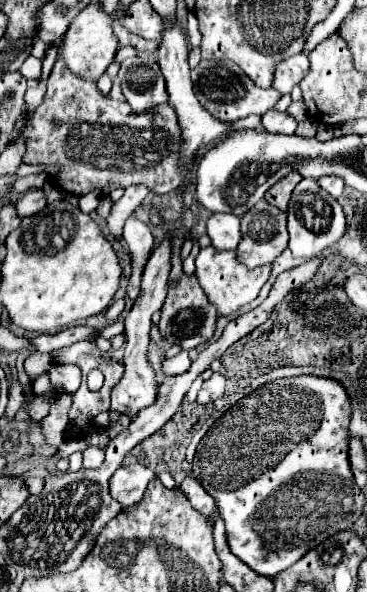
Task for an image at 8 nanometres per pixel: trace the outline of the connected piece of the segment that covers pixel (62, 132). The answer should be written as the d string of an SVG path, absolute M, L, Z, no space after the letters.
M57 56L57 62L55 62L55 66L53 66L53 70L51 70L51 74L49 74L49 78L47 78L47 90L43 104L35 110L35 114L33 114L33 118L31 118L31 124L29 124L25 136L27 136L27 152L25 152L25 156L23 156L23 162L25 162L25 164L61 164L63 170L61 170L61 174L55 176L53 180L55 180L55 184L57 184L59 188L63 188L65 192L71 192L71 194L75 194L75 196L83 196L83 194L91 192L91 194L101 194L99 198L105 198L105 196L111 194L115 188L127 188L127 186L133 186L133 184L145 184L151 192L157 192L157 194L169 194L169 192L173 192L173 190L179 188L179 168L175 168L175 164L177 164L175 156L179 156L179 124L177 124L177 120L175 120L173 108L171 108L169 104L161 104L161 106L157 106L157 114L153 114L151 110L149 110L149 112L147 112L147 110L145 110L145 112L133 112L127 102L117 102L117 100L113 100L113 98L101 94L99 88L97 88L97 84L95 84L95 80L83 78L83 76L71 72L61 56Z

